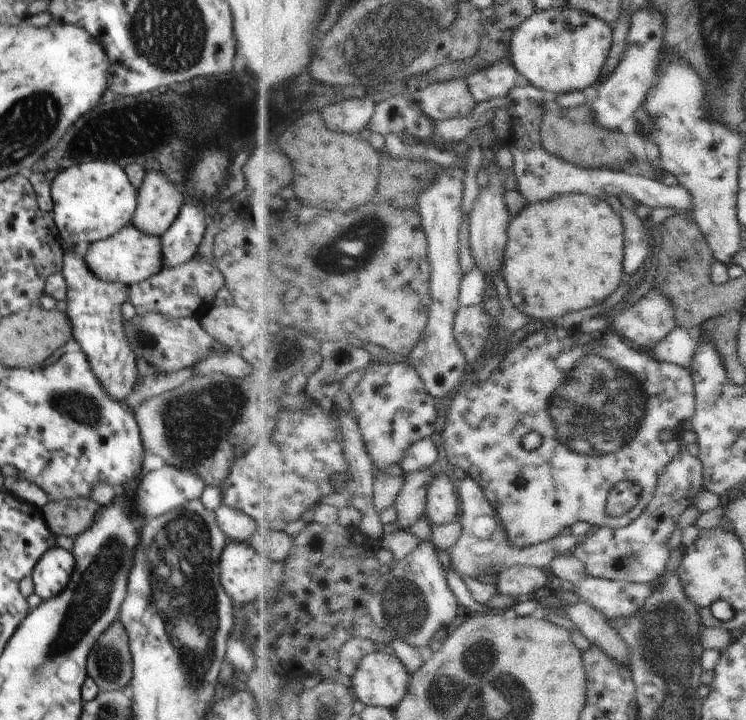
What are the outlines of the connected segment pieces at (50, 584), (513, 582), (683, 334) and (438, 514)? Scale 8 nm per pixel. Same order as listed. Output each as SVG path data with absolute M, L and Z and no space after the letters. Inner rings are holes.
M54 546L47 550L31 574L35 593L43 601L58 596L68 586L75 566L74 555L65 548Z
M516 564L501 572L500 584L497 586L502 594L521 600L538 597L545 592L548 574L542 567Z
M679 326L651 352L660 360L685 366L693 372L699 350L700 342L696 331Z
M444 468L432 482L432 486L428 490L427 504L427 514L431 522L442 526L460 518L458 516L460 498L458 498L454 483L452 478L444 472Z

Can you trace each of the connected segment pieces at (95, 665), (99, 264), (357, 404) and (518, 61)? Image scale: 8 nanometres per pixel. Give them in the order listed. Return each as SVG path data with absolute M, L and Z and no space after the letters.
M118 618L96 640L86 662L88 676L100 690L124 688L132 676L132 656L128 636Z
M132 224L104 240L85 246L81 255L96 278L106 282L121 282L126 286L142 282L160 272L164 267L160 238L148 236Z
M411 362L407 363L398 363L398 364L375 364L370 367L368 367L366 370L366 378L364 378L364 382L356 388L354 391L354 394L351 394L351 400L353 403L353 409L356 412L356 416L359 420L363 436L365 438L365 441L368 445L368 452L372 455L372 460L374 460L374 466L376 467L376 475L375 478L378 478L378 474L380 472L392 472L392 471L400 471L401 473L404 473L402 470L400 470L400 467L402 466L402 462L406 460L406 456L408 456L408 452L410 452L410 448L414 446L414 444L418 444L418 442L422 442L422 440L430 439L431 436L434 436L435 434L438 434L438 424L442 424L442 420L438 420L438 400L434 397L434 394L430 394L428 392L428 388L426 386L426 381L424 378L422 378L422 375L420 372L418 372L418 368L414 366Z
M564 7L539 11L522 24L514 34L512 59L525 82L549 91L551 96L574 91L583 92L586 88L603 82L604 66L609 63L615 34L613 25L585 10Z

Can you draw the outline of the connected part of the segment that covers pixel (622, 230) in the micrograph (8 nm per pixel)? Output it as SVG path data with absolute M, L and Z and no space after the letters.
M574 193L544 200L526 207L513 218L509 228L502 276L510 284L510 301L522 312L538 316L545 322L584 312L604 304L626 280L626 228L624 219L600 197Z

